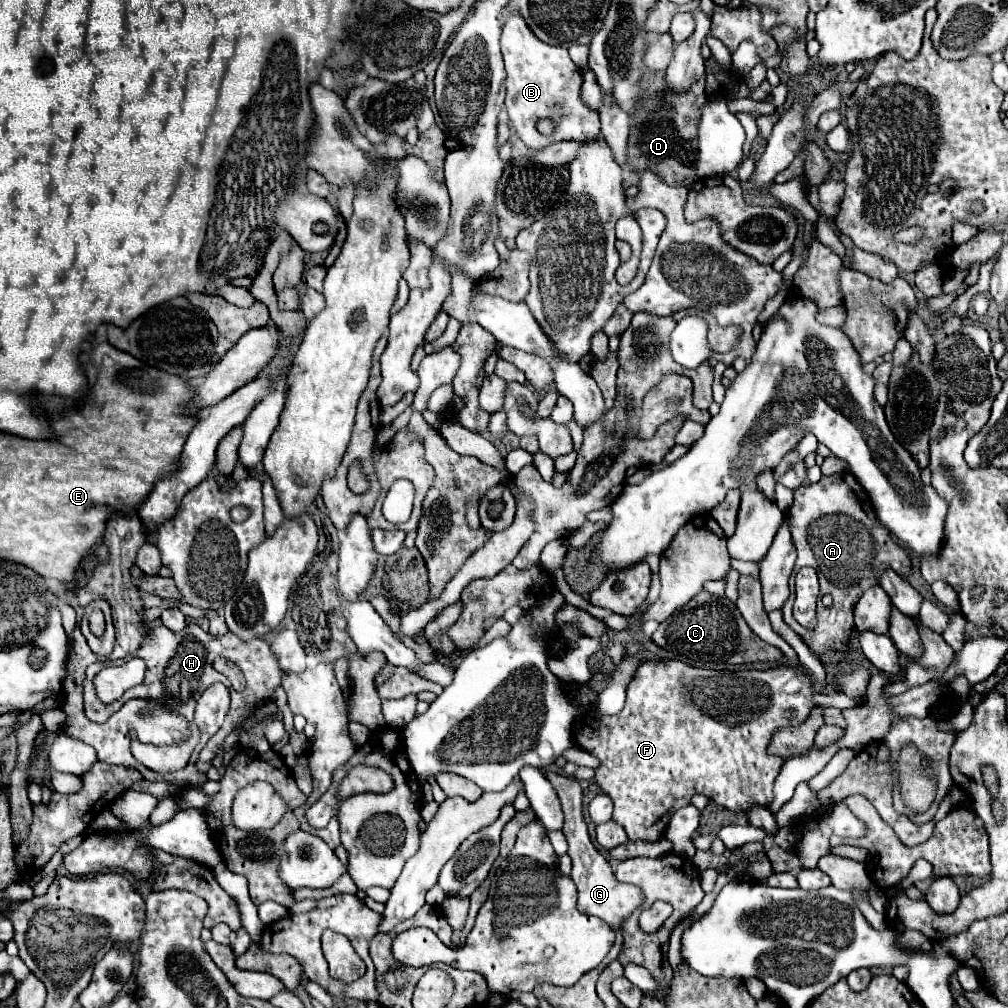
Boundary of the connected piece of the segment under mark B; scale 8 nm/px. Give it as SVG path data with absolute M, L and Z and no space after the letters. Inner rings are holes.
M518 13L510 15L506 21L500 45L506 63L506 111L510 115L510 125L530 149L544 149L546 145L568 139L590 141L598 137L598 113L586 109L580 99L582 71L568 57L568 49L542 43ZM542 117L550 117L558 123L550 137L540 135L536 129L536 121Z

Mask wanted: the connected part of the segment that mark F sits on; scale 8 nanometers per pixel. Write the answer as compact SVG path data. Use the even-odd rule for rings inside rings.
M670 659L670 661L650 661L650 663L644 663L644 667L638 667L636 671L636 677L629 684L627 689L626 705L624 709L614 715L614 717L598 717L598 715L590 715L590 719L586 719L584 723L584 731L578 727L576 729L576 745L582 747L584 751L592 753L594 757L600 759L600 767L596 769L596 781L600 785L600 789L612 799L614 803L614 813L612 813L612 819L624 827L626 835L630 841L658 841L666 827L668 827L668 819L672 817L672 813L680 807L686 807L692 799L692 795L696 793L702 793L706 795L708 799L716 801L718 805L730 809L730 811L746 811L750 809L750 805L768 805L770 799L774 799L774 793L772 793L772 787L774 787L774 781L780 773L780 767L782 767L782 759L778 757L770 757L766 753L766 747L770 743L770 737L772 733L778 729L778 727L788 727L788 725L798 725L806 719L806 715L812 711L814 707L814 687L812 687L812 681L810 677L800 669L800 667L790 667L790 665L780 665L780 667L772 667L772 669L766 669L766 671L736 671L736 673L728 673L728 671L712 671L712 669L696 669L696 667L690 667L690 665L684 665L676 659ZM786 711L794 711L792 717L786 717Z

